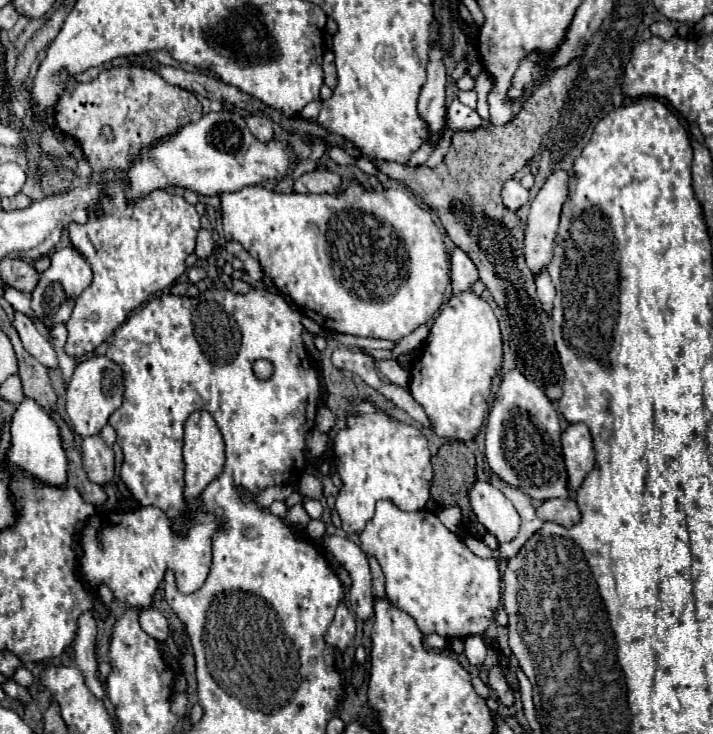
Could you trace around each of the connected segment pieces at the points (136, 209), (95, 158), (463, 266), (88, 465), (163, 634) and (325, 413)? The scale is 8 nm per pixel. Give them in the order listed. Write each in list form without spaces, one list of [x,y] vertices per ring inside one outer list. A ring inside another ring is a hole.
[[[120,178],[104,182],[98,206],[88,212],[88,220],[84,224],[68,224],[72,246],[86,258],[94,272],[92,284],[78,296],[72,316],[66,322],[68,338],[64,350],[68,356],[92,354],[124,324],[134,308],[170,288],[186,272],[186,258],[194,252],[200,214],[192,204],[162,188],[130,202],[126,188],[128,182]]]
[[[112,68],[100,72],[88,84],[74,84],[56,104],[58,128],[76,138],[94,172],[128,170],[142,154],[180,128],[198,122],[202,106],[196,96],[184,88],[168,84],[156,70],[148,68]],[[102,128],[112,128],[114,138],[106,140]]]
[[[460,248],[454,250],[450,264],[452,264],[452,274],[450,274],[452,298],[442,306],[440,314],[434,318],[434,322],[430,326],[430,334],[420,348],[422,354],[410,370],[410,394],[424,408],[436,436],[468,442],[468,440],[474,440],[484,426],[492,378],[496,374],[500,374],[500,370],[502,370],[504,352],[502,352],[500,326],[498,326],[498,320],[496,320],[490,304],[472,290],[472,284],[478,280],[476,266]]]
[[[100,436],[82,440],[82,464],[88,480],[94,484],[104,486],[114,478],[114,452]]]
[[[154,608],[140,610],[138,620],[140,620],[142,630],[144,630],[148,636],[152,636],[152,638],[156,638],[156,640],[160,640],[160,642],[168,638],[168,634],[170,634],[168,624],[166,624],[164,616],[162,616],[158,610],[154,610]]]
[[[322,408],[316,412],[316,428],[320,432],[330,432],[330,428],[334,426],[334,414],[328,408]]]

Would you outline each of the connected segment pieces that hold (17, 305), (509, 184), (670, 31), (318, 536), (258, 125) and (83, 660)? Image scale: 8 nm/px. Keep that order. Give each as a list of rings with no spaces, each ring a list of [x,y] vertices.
[[[12,286],[4,288],[4,298],[12,304],[14,310],[18,312],[24,312],[26,316],[30,316],[34,320],[34,314],[32,314],[32,308],[30,308],[30,294],[24,294],[24,292],[18,292],[14,290]]]
[[[510,178],[502,186],[502,200],[508,210],[518,210],[520,206],[524,206],[530,200],[530,194],[516,178]]]
[[[655,22],[650,26],[650,31],[654,36],[669,40],[676,34],[676,29],[670,22]]]
[[[311,519],[306,529],[313,540],[321,540],[326,535],[326,525],[317,519]]]
[[[250,114],[246,118],[246,124],[248,128],[252,130],[252,134],[258,138],[258,140],[270,140],[274,136],[272,132],[272,120],[268,116],[258,116],[258,114]]]
[[[84,612],[78,618],[78,632],[74,640],[74,654],[76,666],[84,672],[88,688],[94,692],[96,698],[104,698],[104,690],[98,682],[96,674],[96,656],[94,656],[94,642],[96,642],[96,620],[92,612]]]

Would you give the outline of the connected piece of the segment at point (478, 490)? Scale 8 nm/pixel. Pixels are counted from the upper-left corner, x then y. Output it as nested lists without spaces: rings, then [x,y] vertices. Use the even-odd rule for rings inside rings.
[[[474,480],[468,488],[468,500],[478,522],[486,526],[486,530],[492,532],[500,544],[516,536],[520,528],[518,512],[496,486],[486,480]]]

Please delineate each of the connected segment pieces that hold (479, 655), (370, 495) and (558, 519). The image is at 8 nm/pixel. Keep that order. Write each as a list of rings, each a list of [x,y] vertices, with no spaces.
[[[470,634],[470,636],[464,640],[464,644],[466,644],[464,654],[468,656],[468,660],[472,662],[472,660],[476,658],[476,664],[482,664],[484,658],[486,658],[486,644],[484,644],[482,634]]]
[[[348,398],[350,414],[346,428],[334,436],[334,464],[342,480],[336,498],[336,512],[346,534],[360,534],[374,516],[378,500],[390,500],[404,512],[424,510],[430,498],[432,464],[426,436],[410,424],[404,424],[384,412],[372,400]]]
[[[552,498],[536,508],[536,516],[544,522],[556,522],[560,526],[574,526],[580,520],[580,510],[574,500],[562,500],[562,498]]]

